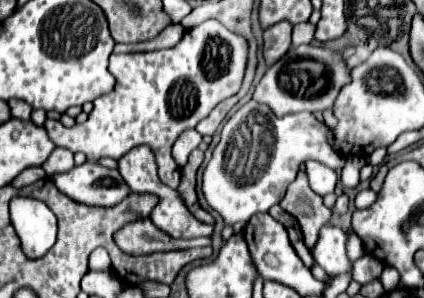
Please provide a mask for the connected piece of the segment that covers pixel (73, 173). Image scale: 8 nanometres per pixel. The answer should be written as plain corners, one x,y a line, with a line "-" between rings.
92,162
72,168
66,174
52,176
56,188
86,206
114,208
130,194
130,186
124,182
118,170
110,170

